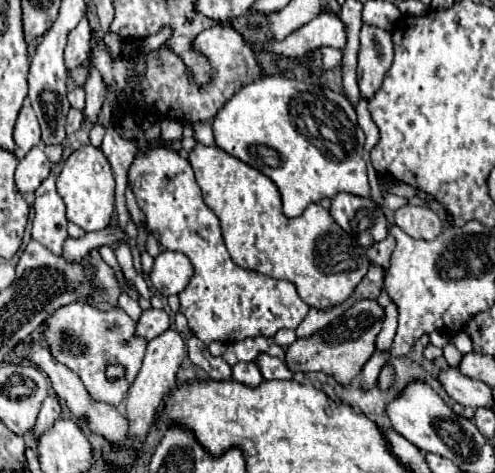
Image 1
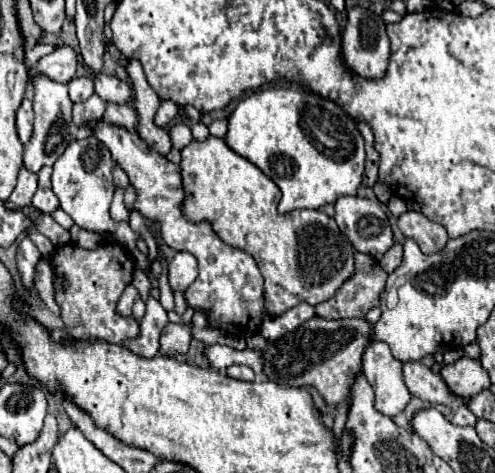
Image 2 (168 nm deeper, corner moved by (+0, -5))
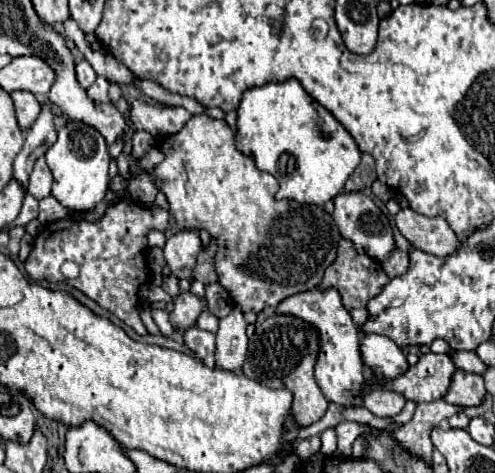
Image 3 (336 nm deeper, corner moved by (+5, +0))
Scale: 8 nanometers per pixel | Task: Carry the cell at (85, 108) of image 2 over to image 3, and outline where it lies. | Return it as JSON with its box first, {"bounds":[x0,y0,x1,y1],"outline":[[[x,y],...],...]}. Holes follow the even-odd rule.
{"bounds":[88,77,108,101],"outline":[[[98,77],[96,83],[88,89],[88,95],[92,95],[92,99],[100,99],[100,101],[108,101],[108,81],[104,77]]]}

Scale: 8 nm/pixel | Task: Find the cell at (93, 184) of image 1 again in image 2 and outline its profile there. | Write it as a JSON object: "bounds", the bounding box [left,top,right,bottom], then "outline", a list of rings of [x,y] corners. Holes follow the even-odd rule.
{"bounds":[53,136,142,250],"outline":[[[93,136],[87,140],[75,140],[69,144],[63,156],[59,156],[59,160],[53,164],[53,192],[59,198],[61,210],[67,212],[79,228],[95,234],[109,232],[122,246],[134,250],[137,240],[142,237],[133,232],[128,222],[115,222],[109,216],[109,206],[115,192],[111,168],[113,168],[113,158],[105,148],[105,144],[101,144]]]}

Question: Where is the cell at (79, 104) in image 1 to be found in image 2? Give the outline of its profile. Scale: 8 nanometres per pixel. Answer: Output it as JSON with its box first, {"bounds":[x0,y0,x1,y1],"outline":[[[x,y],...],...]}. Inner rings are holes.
{"bounds":[69,76,93,102],"outline":[[[89,76],[73,78],[69,82],[69,96],[73,102],[85,102],[89,96],[93,96],[93,80]]]}

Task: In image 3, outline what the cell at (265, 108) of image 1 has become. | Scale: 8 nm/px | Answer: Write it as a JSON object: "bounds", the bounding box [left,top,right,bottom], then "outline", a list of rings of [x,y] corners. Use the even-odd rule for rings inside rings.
{"bounds":[236,77,360,205],"outline":[[[294,77],[278,83],[264,83],[260,87],[252,87],[244,91],[242,103],[238,107],[238,125],[236,125],[236,145],[242,153],[252,153],[256,167],[274,175],[280,183],[276,199],[294,199],[306,205],[324,205],[334,199],[350,173],[360,163],[360,151],[354,143],[352,135],[336,121],[336,117],[324,109],[316,99],[312,99],[302,83]]]}

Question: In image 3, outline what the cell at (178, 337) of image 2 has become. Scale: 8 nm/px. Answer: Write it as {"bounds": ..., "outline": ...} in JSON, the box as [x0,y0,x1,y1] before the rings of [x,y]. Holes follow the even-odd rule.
{"bounds":[170,291,206,329],"outline":[[[184,291],[176,297],[176,303],[174,303],[174,311],[170,313],[170,319],[172,319],[172,325],[178,327],[178,329],[188,329],[196,323],[200,311],[204,309],[206,305],[206,299],[204,297],[196,297],[194,293],[190,291]]]}

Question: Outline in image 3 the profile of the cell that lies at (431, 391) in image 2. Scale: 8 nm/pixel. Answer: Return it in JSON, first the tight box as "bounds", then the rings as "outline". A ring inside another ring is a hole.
{"bounds":[360,335,408,379],"outline":[[[366,335],[360,339],[360,357],[364,369],[382,375],[384,379],[394,379],[408,369],[404,351],[392,343],[392,339],[382,335]]]}

